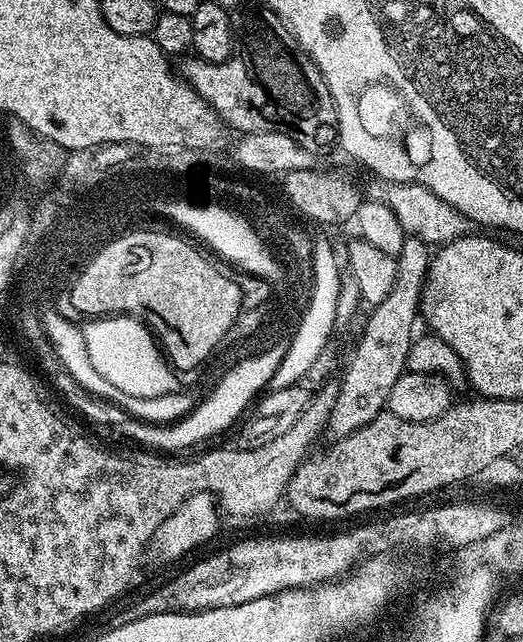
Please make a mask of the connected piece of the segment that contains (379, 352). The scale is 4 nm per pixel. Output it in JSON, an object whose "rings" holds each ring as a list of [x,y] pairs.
{"rings":[[[405,235],[402,250],[396,257],[394,286],[391,287],[390,294],[369,311],[371,314],[360,334],[348,366],[342,378],[339,379],[338,399],[334,402],[334,409],[331,411],[327,427],[333,437],[349,436],[354,430],[368,425],[380,412],[385,411],[394,383],[407,369],[409,346],[414,339],[412,328],[416,320],[418,322],[418,309],[422,304],[423,286],[431,264],[432,252],[430,246],[420,236]]]}

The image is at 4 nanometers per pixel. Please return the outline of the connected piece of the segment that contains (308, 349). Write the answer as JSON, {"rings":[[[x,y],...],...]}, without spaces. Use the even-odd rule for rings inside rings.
{"rings":[[[324,248],[324,252],[320,252],[320,268],[315,269],[312,275],[311,298],[308,299],[307,308],[296,327],[290,346],[279,359],[281,361],[277,361],[275,365],[275,377],[271,383],[274,390],[299,385],[303,381],[301,379],[315,366],[330,340],[336,322],[336,312],[340,310],[342,298],[340,274],[335,256],[334,248]]]}

